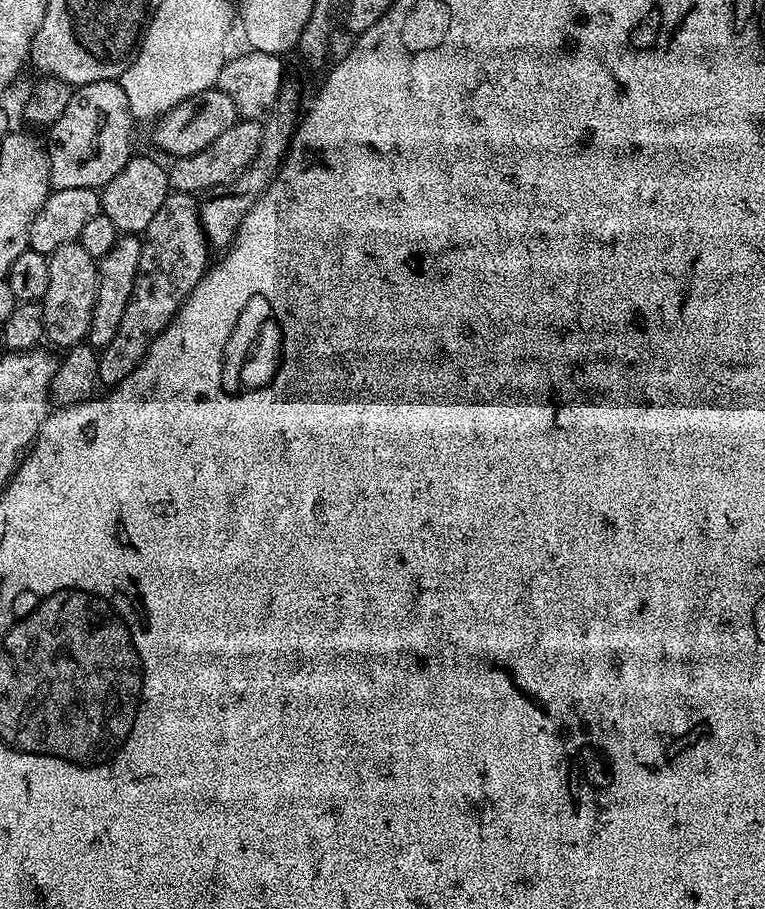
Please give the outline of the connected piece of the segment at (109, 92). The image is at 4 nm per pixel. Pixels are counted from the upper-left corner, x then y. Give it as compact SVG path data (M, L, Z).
M103 80L79 85L70 102L66 102L62 118L58 118L58 122L54 122L46 132L52 188L103 188L134 155L132 127L134 121L126 102L126 90L122 90L119 82Z

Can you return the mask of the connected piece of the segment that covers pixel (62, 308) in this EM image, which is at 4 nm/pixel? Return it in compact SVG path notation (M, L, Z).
M80 243L58 246L48 257L50 283L42 301L44 335L49 345L57 344L67 350L81 343L88 335L90 318L96 301L96 273L98 260L86 252Z

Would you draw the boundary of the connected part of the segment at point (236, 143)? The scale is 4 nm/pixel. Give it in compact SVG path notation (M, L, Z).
M237 119L234 126L222 130L206 150L198 150L198 154L178 156L171 161L168 168L168 186L172 192L186 192L189 194L203 194L214 186L228 184L236 176L242 175L254 162L258 154L258 146L262 146L264 125L260 120Z

